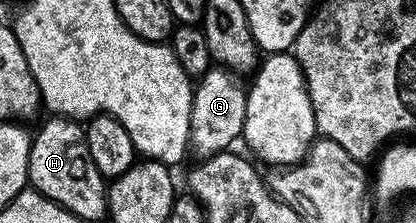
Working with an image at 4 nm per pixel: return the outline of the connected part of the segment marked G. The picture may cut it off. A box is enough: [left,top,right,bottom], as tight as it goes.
[189,66,247,158]

